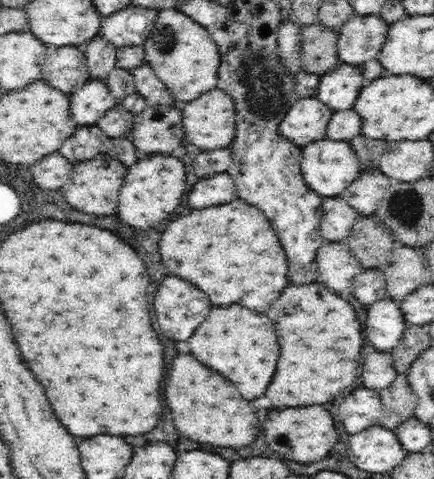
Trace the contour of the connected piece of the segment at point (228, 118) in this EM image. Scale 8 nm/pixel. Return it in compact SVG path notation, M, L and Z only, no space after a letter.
M211 88L199 97L193 98L180 106L182 111L182 125L186 138L200 149L215 149L230 146L236 135L237 109L233 97L225 90Z

